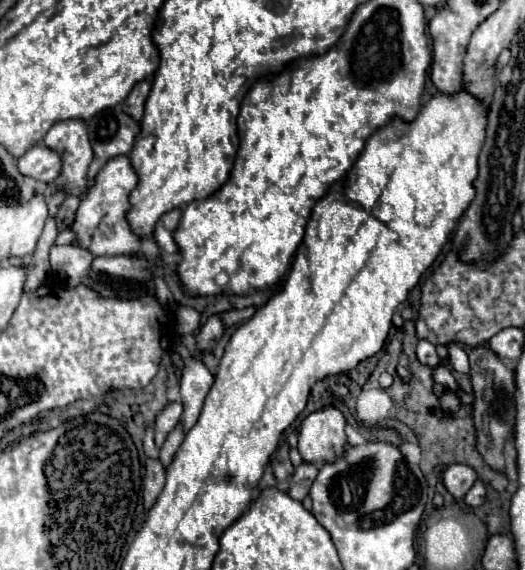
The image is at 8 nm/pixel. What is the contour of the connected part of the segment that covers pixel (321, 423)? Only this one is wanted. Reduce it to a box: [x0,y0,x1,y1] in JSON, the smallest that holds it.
[299,408,345,464]

